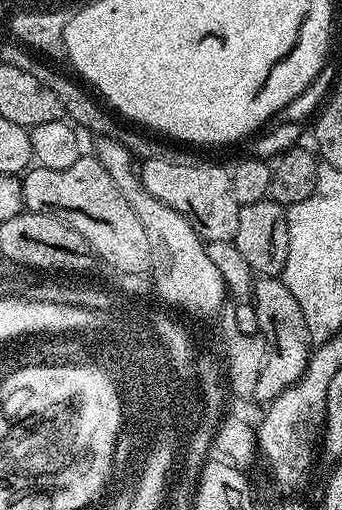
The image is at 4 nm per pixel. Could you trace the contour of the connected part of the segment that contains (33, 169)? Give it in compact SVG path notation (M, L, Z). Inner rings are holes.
M83 157L67 169L30 166L24 172L21 184L26 211L55 215L62 219L87 240L94 256L110 260L131 273L150 270L153 258L147 232L139 217L135 217L135 209L131 209L127 197L119 193L119 185L111 181L111 173L103 169L96 157Z

